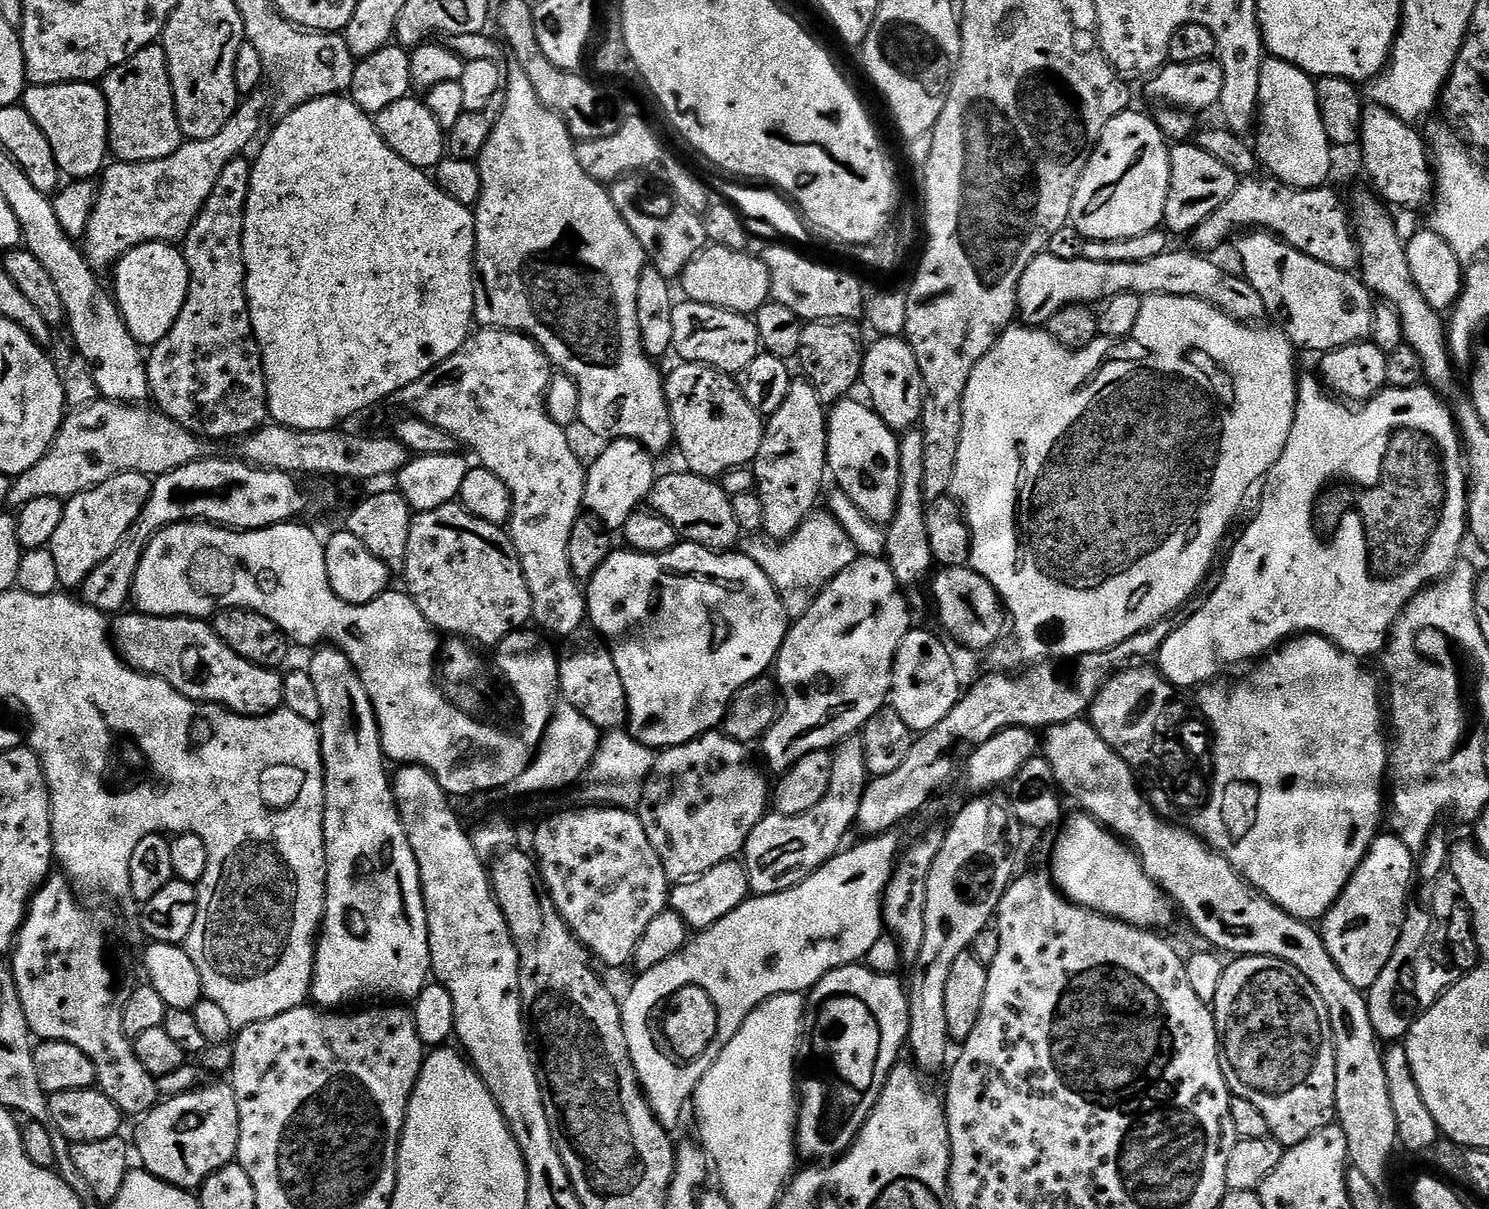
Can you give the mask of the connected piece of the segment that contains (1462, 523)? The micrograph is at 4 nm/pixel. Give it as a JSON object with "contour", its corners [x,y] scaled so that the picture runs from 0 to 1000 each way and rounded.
{"contour":[[[874,310],[870,323],[870,342],[866,362],[864,362],[864,372],[861,379],[856,382],[848,398],[849,414],[844,423],[844,428],[838,433],[838,438],[830,447],[825,464],[821,467],[822,474],[818,488],[815,488],[813,498],[797,513],[780,534],[778,543],[778,555],[788,570],[805,570],[816,563],[819,556],[827,553],[829,549],[835,549],[837,546],[844,548],[850,541],[858,537],[860,533],[874,525],[880,524],[890,526],[895,533],[898,533],[902,539],[906,539],[911,544],[927,541],[932,532],[933,524],[940,512],[940,507],[948,495],[962,481],[967,481],[975,473],[981,462],[981,452],[986,440],[986,391],[983,372],[981,363],[981,356],[978,352],[976,341],[969,334],[968,328],[958,319],[952,321],[934,321],[922,328],[921,331],[914,333],[911,341],[907,341],[905,333],[895,329],[891,323],[890,318],[883,310]]]}

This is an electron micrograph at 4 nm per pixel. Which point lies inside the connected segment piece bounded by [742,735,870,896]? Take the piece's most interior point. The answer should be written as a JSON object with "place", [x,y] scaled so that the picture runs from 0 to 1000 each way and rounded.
{"place":[523,698]}

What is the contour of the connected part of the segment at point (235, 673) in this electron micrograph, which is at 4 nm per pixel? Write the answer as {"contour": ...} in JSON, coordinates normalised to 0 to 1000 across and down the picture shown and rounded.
{"contour":[[[86,505],[75,514],[74,529],[75,535],[86,552],[91,556],[97,556],[99,559],[105,559],[107,562],[111,563],[125,577],[133,579],[135,582],[147,582],[161,592],[181,592],[183,589],[187,589],[190,583],[190,558],[185,553],[171,551],[171,548],[165,548],[165,544],[157,541],[157,538],[154,538],[154,534],[152,534],[152,531],[146,528],[139,512],[128,510],[99,510],[93,505]]]}

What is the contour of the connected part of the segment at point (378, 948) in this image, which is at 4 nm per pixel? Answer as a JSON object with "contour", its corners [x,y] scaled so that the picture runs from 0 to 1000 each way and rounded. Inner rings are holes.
{"contour":[[[215,534],[210,539],[212,540],[206,548],[206,555],[211,563],[216,581],[214,605],[218,635],[217,687],[220,739],[218,744],[218,762],[213,775],[208,824],[218,835],[228,835],[233,831],[231,830],[233,827],[244,824],[265,824],[277,827],[285,818],[289,803],[287,760],[280,711],[269,682],[263,643],[259,639],[260,631],[256,620],[253,588],[248,581],[248,574],[246,574],[246,567],[243,567],[243,561],[240,561],[235,544],[232,544],[230,537]]]}

